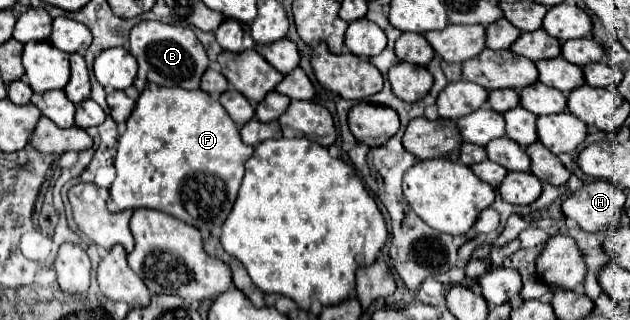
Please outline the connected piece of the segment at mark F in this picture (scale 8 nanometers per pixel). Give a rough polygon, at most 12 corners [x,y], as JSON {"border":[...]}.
{"border":[[147,84],[107,208],[209,234],[253,148],[213,96]]}

